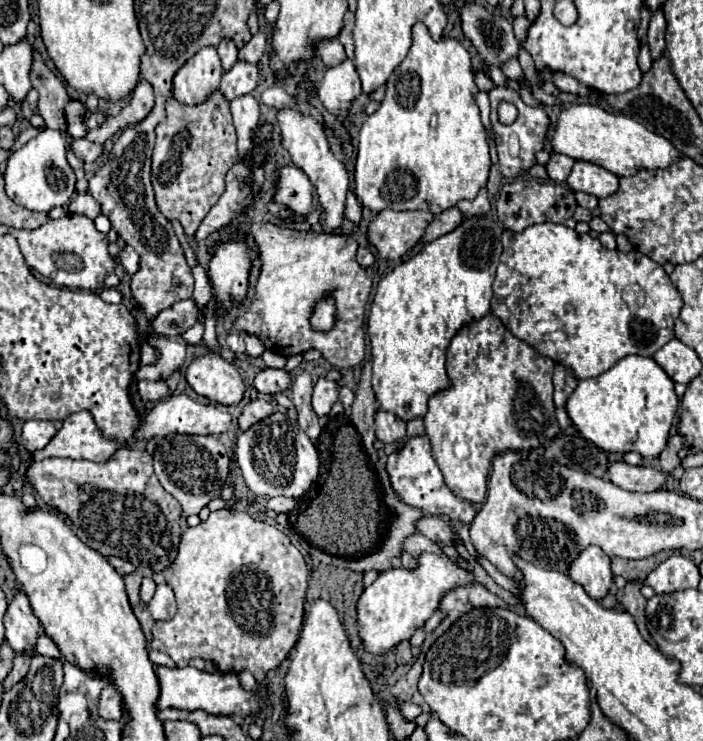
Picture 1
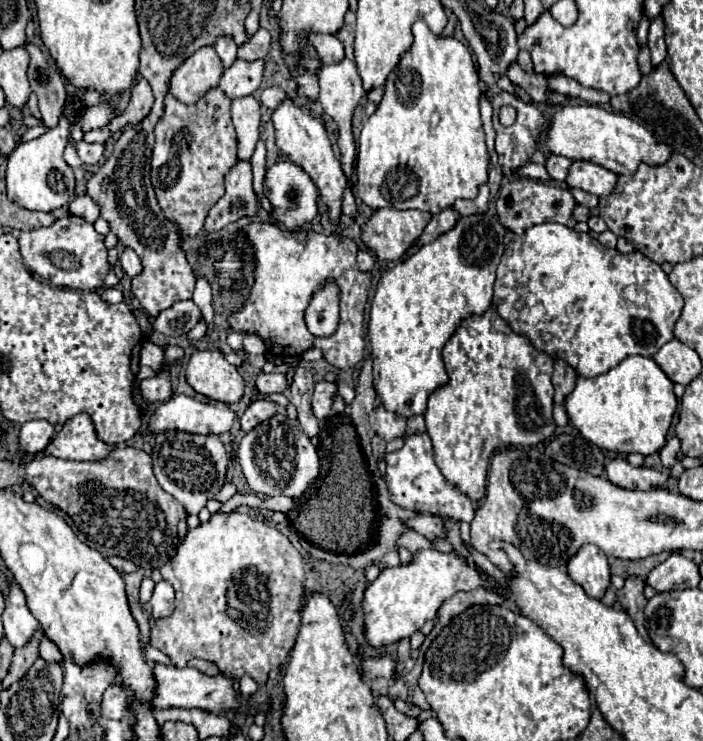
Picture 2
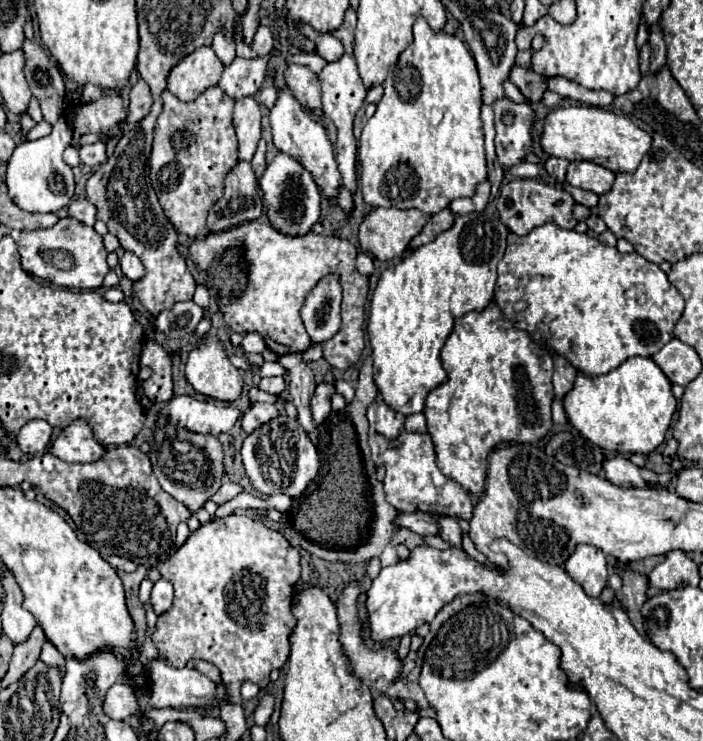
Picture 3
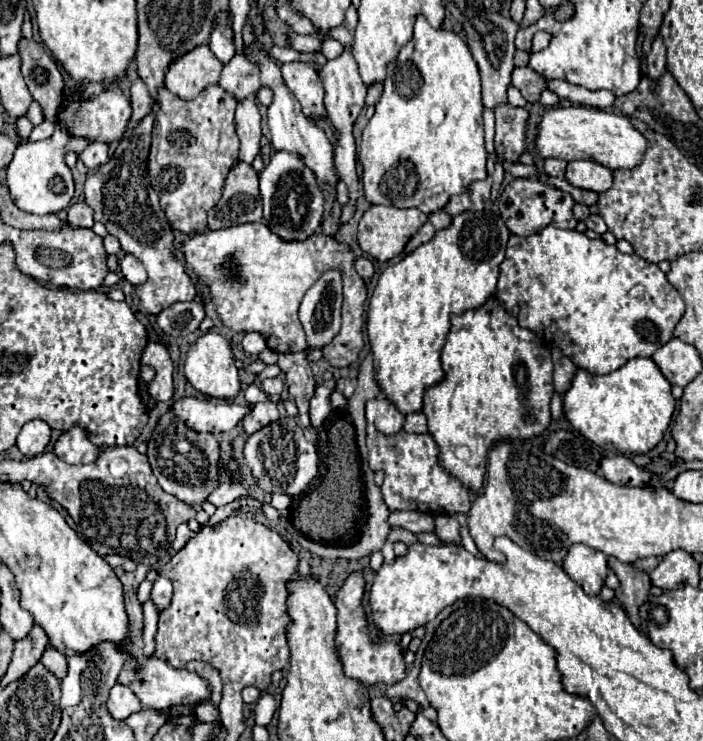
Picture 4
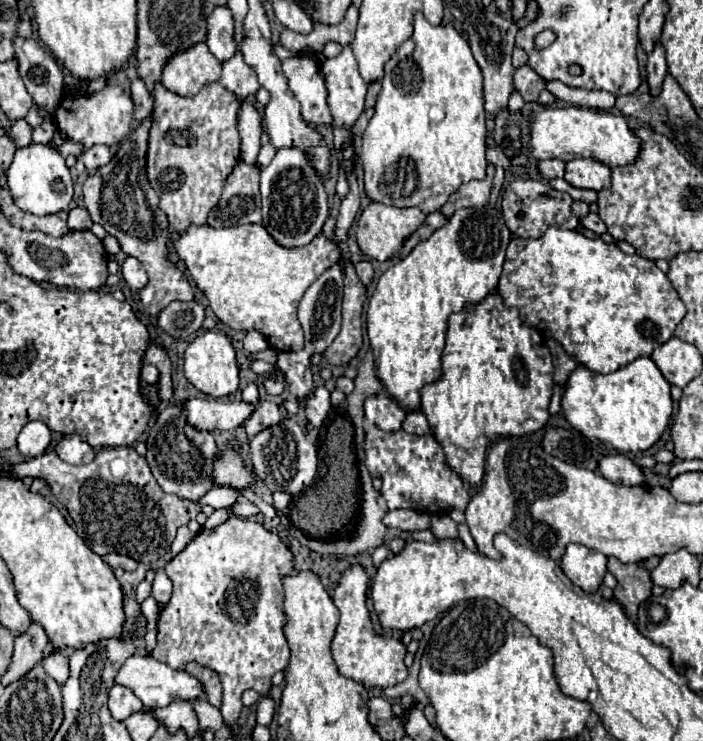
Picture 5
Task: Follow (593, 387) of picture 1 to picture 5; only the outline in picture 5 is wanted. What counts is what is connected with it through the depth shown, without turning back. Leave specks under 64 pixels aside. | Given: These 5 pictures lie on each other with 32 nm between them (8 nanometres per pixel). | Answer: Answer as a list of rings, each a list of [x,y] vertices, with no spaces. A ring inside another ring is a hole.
[[[636,358],[612,374],[596,374],[578,366],[562,394],[562,412],[572,428],[594,444],[622,454],[636,454],[652,448],[666,430],[672,416],[670,384],[650,358]]]

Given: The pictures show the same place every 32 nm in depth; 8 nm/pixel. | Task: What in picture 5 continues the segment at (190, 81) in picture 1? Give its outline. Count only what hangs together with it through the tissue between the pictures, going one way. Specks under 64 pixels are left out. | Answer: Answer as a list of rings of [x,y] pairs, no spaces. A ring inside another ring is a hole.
[[[196,44],[168,60],[162,72],[162,84],[178,96],[196,96],[202,86],[220,80],[220,68],[222,62],[208,46]]]

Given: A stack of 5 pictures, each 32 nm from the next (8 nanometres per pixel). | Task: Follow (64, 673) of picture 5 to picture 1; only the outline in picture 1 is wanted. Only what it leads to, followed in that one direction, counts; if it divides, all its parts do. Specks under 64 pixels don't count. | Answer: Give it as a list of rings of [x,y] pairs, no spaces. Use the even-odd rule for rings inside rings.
[[[40,632],[38,644],[36,644],[36,652],[42,654],[42,656],[52,656],[52,658],[58,658],[60,656],[58,646],[54,644],[54,640],[46,632]]]

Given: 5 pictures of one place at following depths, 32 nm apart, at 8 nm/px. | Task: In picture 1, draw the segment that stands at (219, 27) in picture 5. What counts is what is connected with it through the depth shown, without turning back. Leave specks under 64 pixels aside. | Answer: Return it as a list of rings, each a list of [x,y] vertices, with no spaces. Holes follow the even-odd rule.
[[[222,40],[220,46],[218,46],[218,56],[220,56],[220,60],[222,60],[224,70],[228,70],[228,68],[232,68],[232,64],[236,64],[236,60],[238,60],[238,48],[234,46],[232,40]]]

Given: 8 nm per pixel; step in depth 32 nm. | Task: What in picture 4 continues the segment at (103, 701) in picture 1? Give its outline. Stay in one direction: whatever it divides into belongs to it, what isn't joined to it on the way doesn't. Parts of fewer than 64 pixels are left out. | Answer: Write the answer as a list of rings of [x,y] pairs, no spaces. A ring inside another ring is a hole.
[[[116,684],[110,688],[106,708],[114,720],[126,720],[130,714],[140,712],[140,700],[128,686]]]

